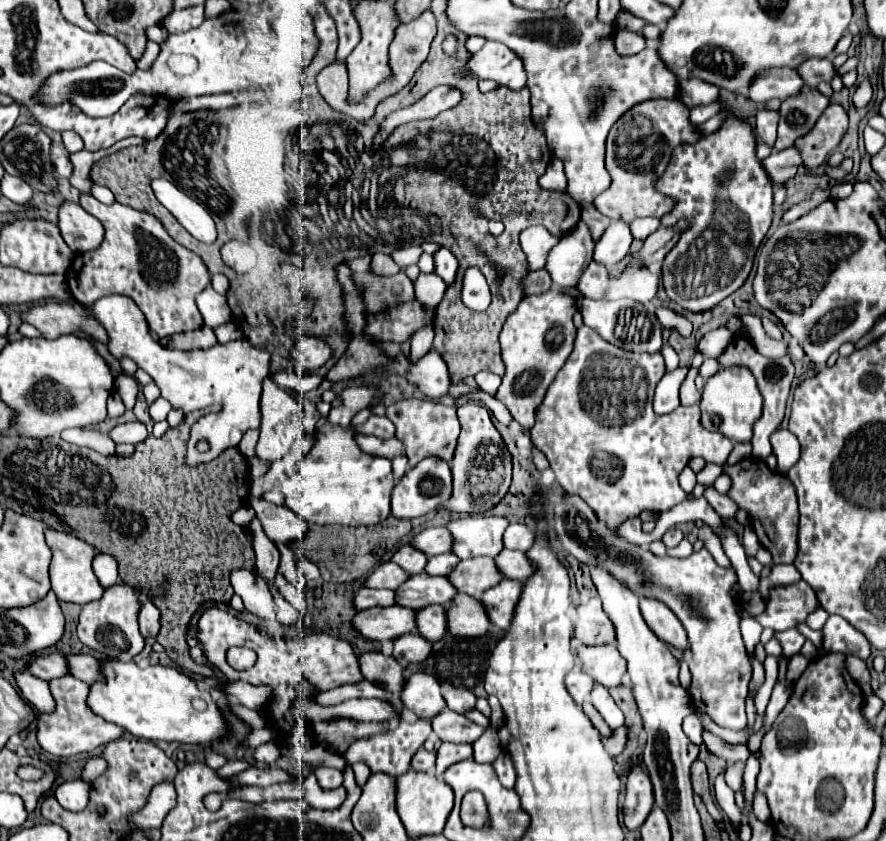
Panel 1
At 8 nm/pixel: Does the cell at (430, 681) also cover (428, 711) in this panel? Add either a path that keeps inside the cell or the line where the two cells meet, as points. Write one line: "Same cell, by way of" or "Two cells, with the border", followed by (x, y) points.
Same cell, by way of (426, 696)

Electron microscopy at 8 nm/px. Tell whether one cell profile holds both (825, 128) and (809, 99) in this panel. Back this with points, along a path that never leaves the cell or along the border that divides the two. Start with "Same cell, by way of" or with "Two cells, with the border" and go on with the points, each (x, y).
Two cells, with the border (795, 146), (797, 140), (802, 138), (802, 135), (807, 135), (815, 127), (818, 119), (825, 113), (827, 106), (832, 101)

